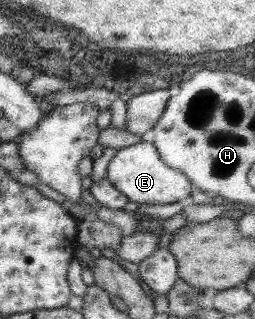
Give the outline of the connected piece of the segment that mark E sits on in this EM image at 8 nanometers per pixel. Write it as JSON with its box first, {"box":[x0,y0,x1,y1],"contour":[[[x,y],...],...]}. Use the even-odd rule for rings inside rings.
{"box":[104,141,191,205],"contour":[[[140,141],[126,148],[119,148],[109,154],[110,161],[107,164],[104,176],[120,194],[127,198],[128,202],[161,205],[188,201],[191,186],[188,178],[181,172],[164,164],[152,143]]]}

